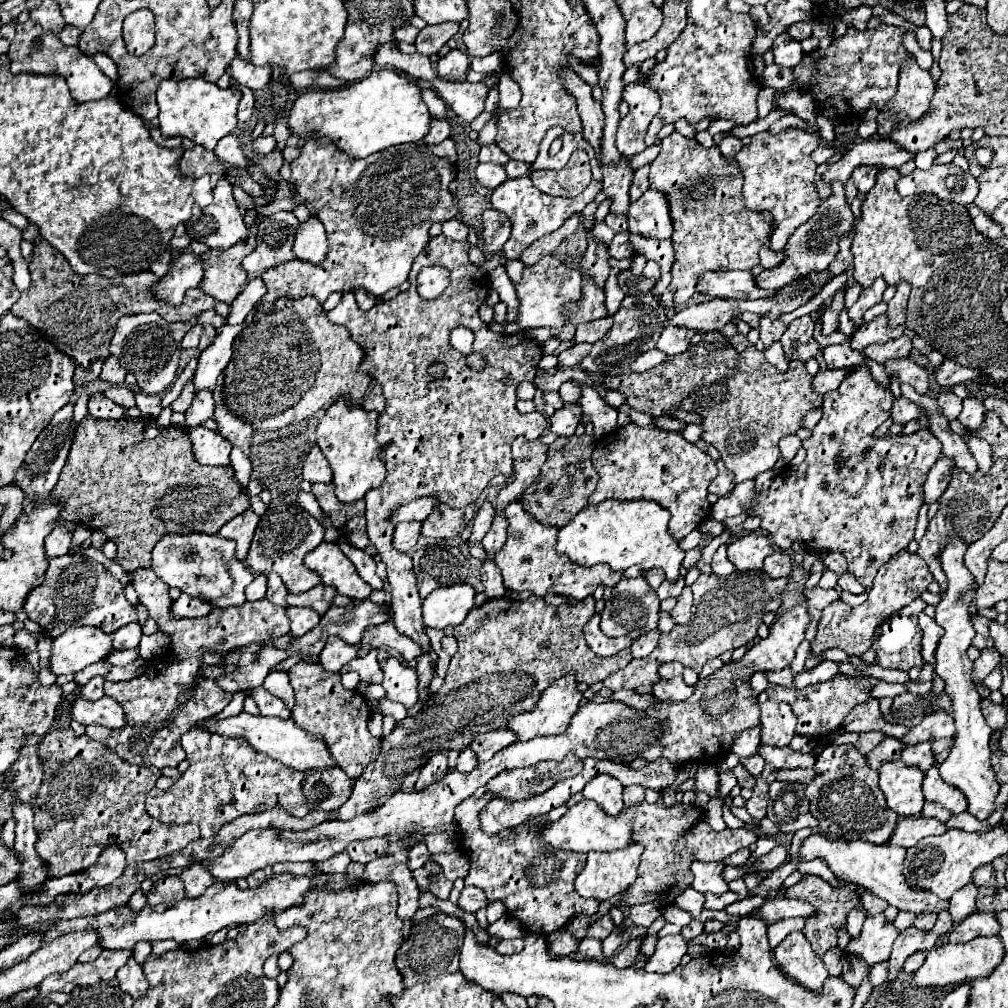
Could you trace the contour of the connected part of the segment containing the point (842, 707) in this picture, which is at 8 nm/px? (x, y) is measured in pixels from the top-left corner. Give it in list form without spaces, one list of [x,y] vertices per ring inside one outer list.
[[[835,675],[833,679],[825,681],[825,683],[817,683],[817,685],[807,685],[803,689],[787,689],[781,685],[769,685],[767,687],[767,695],[769,699],[775,701],[785,701],[791,705],[793,713],[799,719],[797,725],[797,733],[799,735],[811,735],[811,737],[823,737],[829,735],[833,729],[841,727],[841,721],[845,719],[845,715],[859,703],[869,699],[869,689],[877,683],[877,679],[873,677],[863,677],[863,679],[853,679],[847,675]]]

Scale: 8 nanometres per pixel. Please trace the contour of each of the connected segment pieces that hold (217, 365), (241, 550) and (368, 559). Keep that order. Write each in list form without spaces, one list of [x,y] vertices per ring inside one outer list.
[[[223,325],[217,329],[217,335],[213,339],[213,343],[209,347],[205,347],[205,351],[201,351],[199,357],[199,365],[195,371],[195,389],[215,389],[217,377],[221,375],[221,371],[227,367],[227,363],[231,361],[231,353],[233,353],[233,341],[235,337],[241,333],[245,325]]]
[[[247,509],[245,513],[237,515],[229,523],[225,523],[217,533],[219,537],[233,539],[237,543],[237,553],[235,555],[237,555],[239,561],[243,561],[247,557],[247,551],[249,551],[249,545],[251,545],[257,523],[259,523],[259,515],[255,515],[253,509]]]
[[[339,537],[339,547],[341,551],[353,561],[353,565],[357,567],[357,573],[373,587],[373,589],[381,589],[383,587],[383,579],[375,573],[375,561],[371,555],[367,555],[365,551],[349,545],[349,541],[345,537]]]

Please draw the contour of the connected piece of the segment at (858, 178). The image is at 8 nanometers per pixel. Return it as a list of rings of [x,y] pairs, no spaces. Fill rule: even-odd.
[[[857,167],[857,169],[853,171],[851,179],[855,181],[859,193],[865,195],[865,193],[875,185],[879,171],[881,171],[881,167]]]

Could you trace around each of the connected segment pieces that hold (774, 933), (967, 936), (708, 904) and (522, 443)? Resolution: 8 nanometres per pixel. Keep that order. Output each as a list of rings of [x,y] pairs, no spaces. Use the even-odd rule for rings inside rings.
[[[795,917],[784,919],[768,926],[767,935],[771,950],[779,945],[788,934],[794,931],[801,931],[805,926],[805,922],[806,920],[803,917]]]
[[[975,911],[949,933],[949,941],[965,943],[975,937],[989,937],[989,935],[997,935],[997,933],[999,933],[999,923],[995,919],[995,913]]]
[[[727,891],[723,895],[713,895],[707,893],[705,895],[705,909],[713,909],[713,911],[723,911],[727,905],[731,905],[733,901],[737,901],[737,893]]]
[[[523,436],[517,437],[511,445],[513,461],[515,461],[514,481],[496,498],[496,512],[504,511],[511,501],[521,499],[521,493],[539,477],[539,469],[547,459],[547,445],[539,439],[529,441]]]

